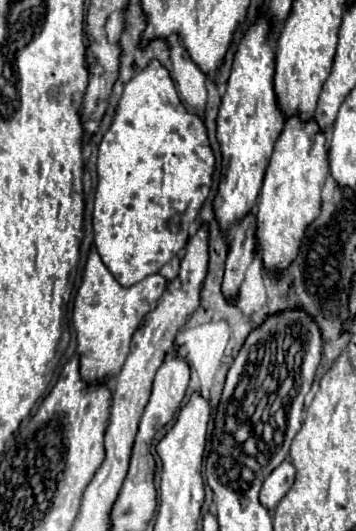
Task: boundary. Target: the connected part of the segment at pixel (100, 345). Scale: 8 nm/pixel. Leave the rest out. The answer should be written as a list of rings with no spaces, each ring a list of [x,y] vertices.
[[[92,247],[82,275],[82,285],[74,297],[72,311],[72,325],[76,329],[78,341],[76,351],[80,357],[80,375],[86,385],[106,385],[120,373],[130,353],[130,341],[134,331],[140,327],[144,317],[156,307],[164,289],[166,281],[158,273],[124,289],[112,277],[112,273],[108,273],[106,265],[100,261],[100,255]]]

